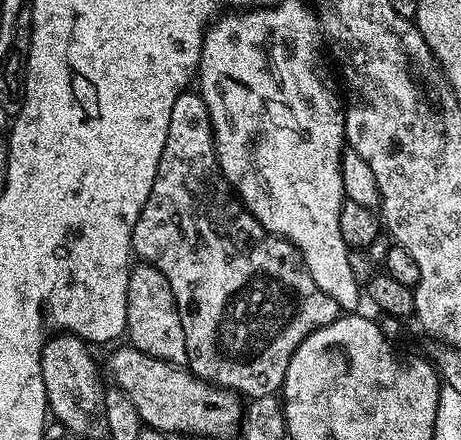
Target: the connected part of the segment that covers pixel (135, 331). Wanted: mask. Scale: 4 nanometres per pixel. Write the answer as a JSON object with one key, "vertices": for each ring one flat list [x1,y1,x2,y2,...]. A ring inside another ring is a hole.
{"vertices":[[137,262,128,271,126,325,126,339,131,346,137,347,142,353,158,361,177,365,187,364,186,333,182,333,182,317,178,317,178,305,174,301,170,281,166,281,162,272,150,263]]}

